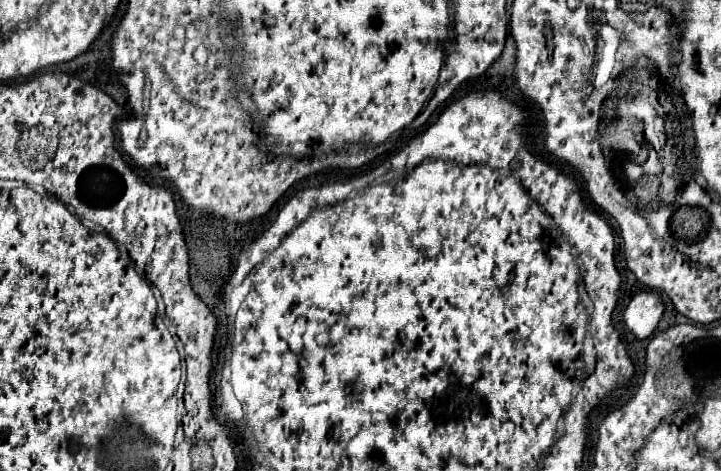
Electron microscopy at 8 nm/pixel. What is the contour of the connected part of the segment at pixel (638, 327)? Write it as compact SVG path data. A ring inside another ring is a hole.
M641 291L631 299L625 311L625 325L639 339L647 339L657 329L663 313L665 313L665 303L661 295L655 291Z

